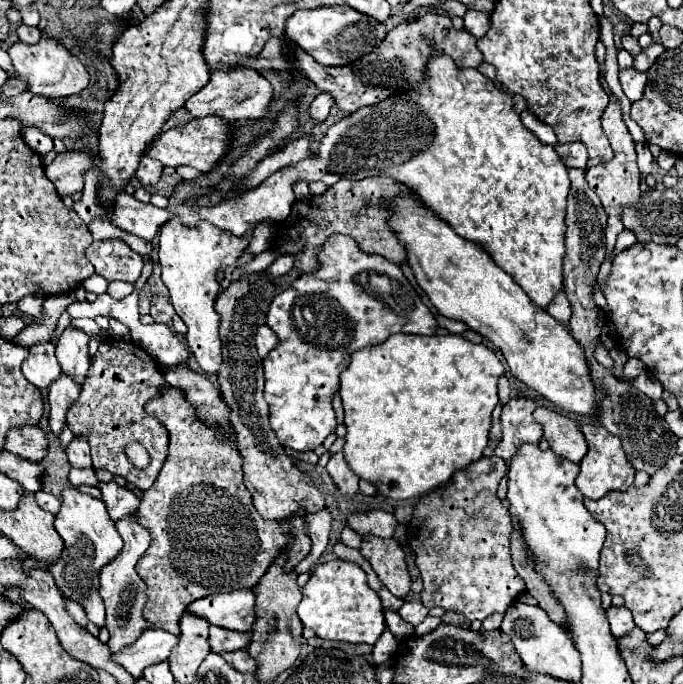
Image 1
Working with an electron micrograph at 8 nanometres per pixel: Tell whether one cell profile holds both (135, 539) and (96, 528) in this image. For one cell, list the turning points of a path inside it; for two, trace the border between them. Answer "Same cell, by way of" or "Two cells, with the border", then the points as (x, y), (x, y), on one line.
Two cells, with the border (100, 571), (109, 561), (112, 561), (117, 556), (117, 553), (120, 553), (124, 545), (122, 534), (118, 532), (115, 523)

